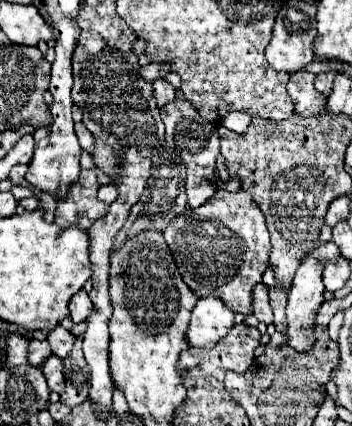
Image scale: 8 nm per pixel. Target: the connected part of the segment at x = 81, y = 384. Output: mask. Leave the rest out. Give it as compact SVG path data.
M81 336L75 340L71 354L65 362L65 392L61 394L61 402L69 408L79 406L89 396L89 370L81 350Z

